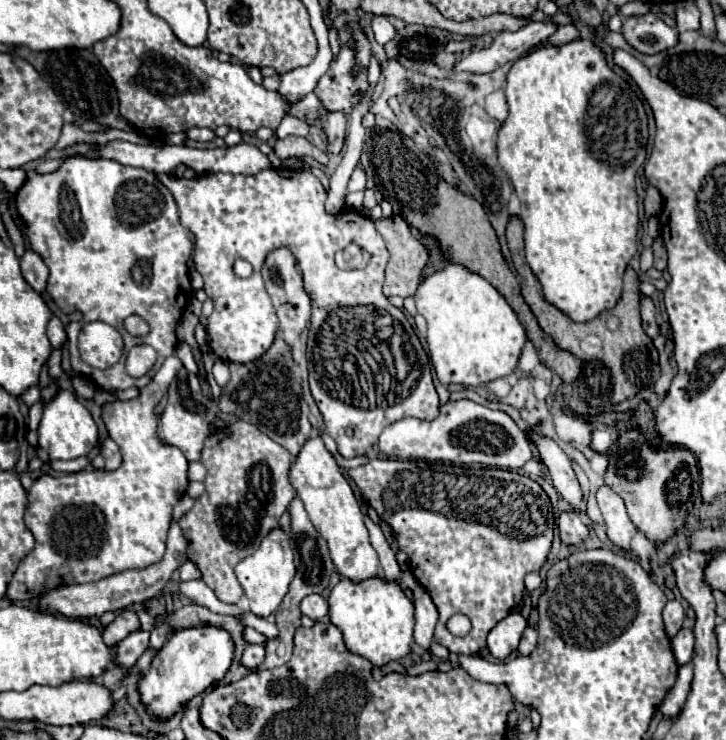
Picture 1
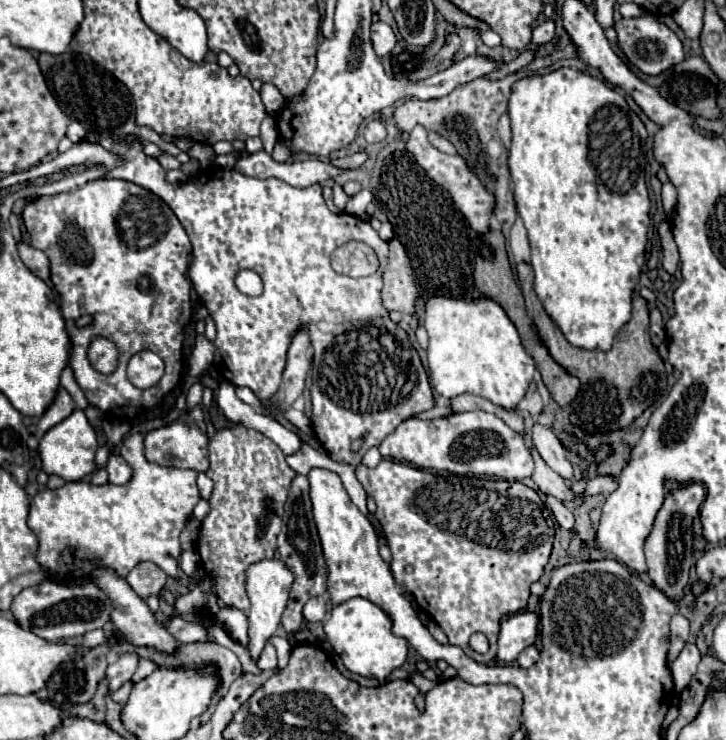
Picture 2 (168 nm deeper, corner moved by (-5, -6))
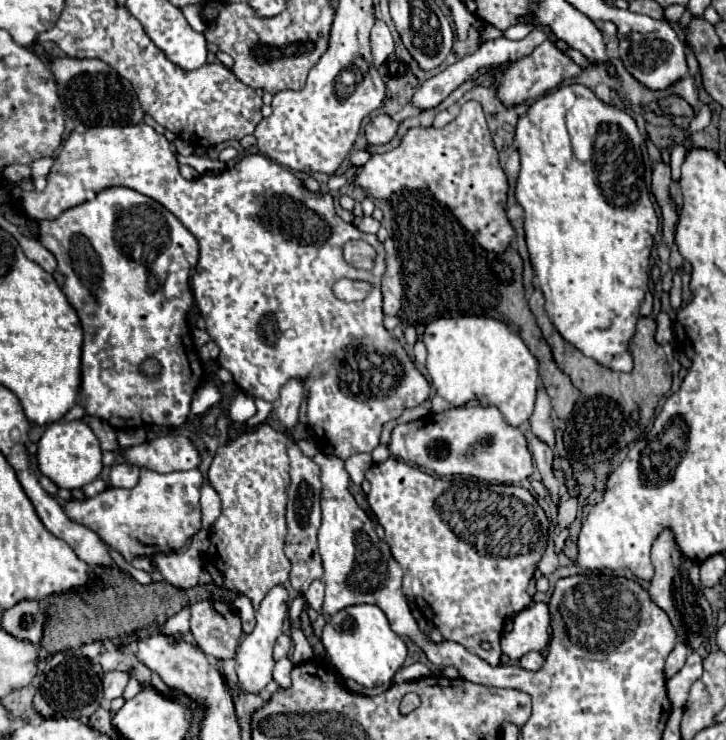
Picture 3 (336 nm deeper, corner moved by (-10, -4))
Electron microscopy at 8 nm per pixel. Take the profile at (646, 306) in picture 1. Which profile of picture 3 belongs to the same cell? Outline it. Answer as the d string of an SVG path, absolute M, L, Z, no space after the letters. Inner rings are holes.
M660 312L658 316L656 316L656 324L658 324L658 328L656 328L656 342L658 344L668 344L670 340L672 340L672 320L670 320L670 316L666 314L666 312Z

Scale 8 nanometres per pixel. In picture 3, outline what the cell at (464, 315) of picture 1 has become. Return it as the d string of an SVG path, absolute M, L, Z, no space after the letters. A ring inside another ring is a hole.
M440 316L426 326L422 340L428 348L426 368L432 386L444 400L462 406L478 398L496 406L512 426L530 418L538 392L538 360L504 322L490 316Z

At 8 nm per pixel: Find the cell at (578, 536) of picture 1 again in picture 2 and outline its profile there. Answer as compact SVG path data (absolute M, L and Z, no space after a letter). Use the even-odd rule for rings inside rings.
M547 494L547 506L553 510L553 516L557 520L557 524L565 530L571 530L573 524L575 524L575 518L573 518L573 512L563 504L559 502L557 498L553 498L551 494Z

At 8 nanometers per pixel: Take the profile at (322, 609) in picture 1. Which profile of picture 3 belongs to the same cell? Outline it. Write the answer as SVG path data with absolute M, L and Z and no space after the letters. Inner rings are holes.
M320 580L312 582L310 588L308 588L308 592L304 594L304 598L306 598L306 602L308 602L310 608L314 608L316 612L320 612L322 604L324 604L324 582L320 582Z

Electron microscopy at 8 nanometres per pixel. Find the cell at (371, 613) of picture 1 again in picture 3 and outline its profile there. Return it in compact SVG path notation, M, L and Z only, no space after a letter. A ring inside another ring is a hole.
M354 604L336 612L322 630L322 644L340 678L356 680L366 688L390 682L406 660L404 640L392 632L386 614L374 604Z

